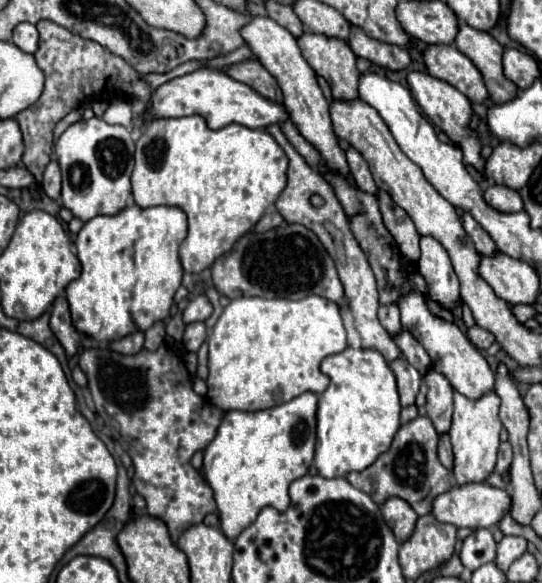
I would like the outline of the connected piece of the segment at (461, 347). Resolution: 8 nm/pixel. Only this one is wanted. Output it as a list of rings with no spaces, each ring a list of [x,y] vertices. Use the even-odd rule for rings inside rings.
[[[408,293],[406,297],[398,299],[396,305],[400,307],[400,313],[402,313],[402,327],[408,329],[422,343],[422,347],[428,351],[428,355],[436,363],[436,369],[446,375],[446,379],[458,393],[462,393],[468,399],[480,399],[482,395],[492,393],[496,389],[494,387],[496,375],[490,369],[486,357],[466,339],[466,335],[460,331],[456,323],[444,321],[432,315],[420,293]]]

